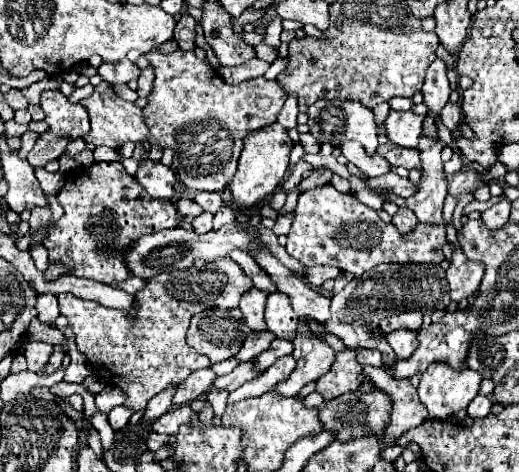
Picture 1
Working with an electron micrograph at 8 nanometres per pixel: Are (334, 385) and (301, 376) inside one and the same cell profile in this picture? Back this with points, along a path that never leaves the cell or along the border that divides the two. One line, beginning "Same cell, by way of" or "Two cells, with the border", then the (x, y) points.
Two cells, with the border (324, 342), (335, 351), (335, 359), (331, 370), (319, 379), (316, 379), (315, 382)

